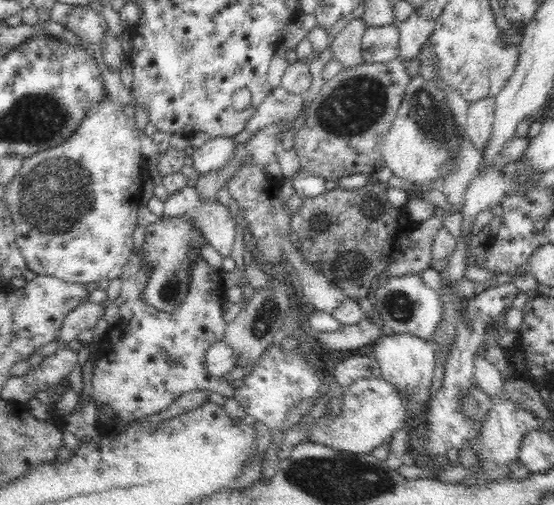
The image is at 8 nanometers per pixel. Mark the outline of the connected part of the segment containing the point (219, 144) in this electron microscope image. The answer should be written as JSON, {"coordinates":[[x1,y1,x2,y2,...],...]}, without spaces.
{"coordinates":[[231,137,210,138,201,147,193,151,191,159,193,168,201,174,217,170,226,160,233,156,233,151,240,143,234,142]]}

